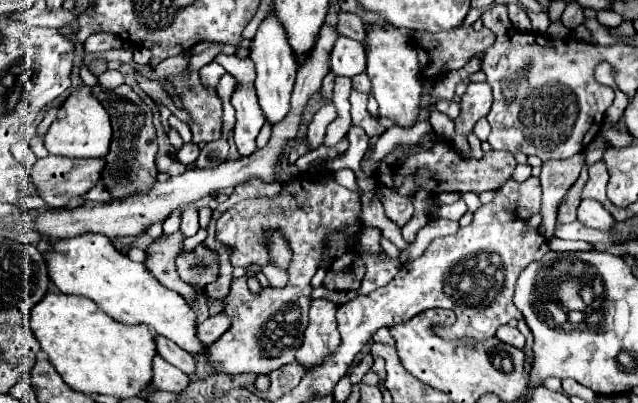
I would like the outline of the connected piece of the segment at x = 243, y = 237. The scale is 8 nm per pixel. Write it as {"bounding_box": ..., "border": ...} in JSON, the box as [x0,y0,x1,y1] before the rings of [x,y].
{"bounding_box":[207,172,361,374],"border":[[[323,172],[303,174],[293,182],[283,184],[283,192],[277,198],[257,198],[257,200],[243,200],[221,214],[217,220],[217,240],[225,244],[231,254],[233,264],[269,264],[269,254],[261,236],[267,230],[281,232],[287,240],[293,258],[289,266],[289,282],[283,290],[277,288],[263,288],[259,296],[251,294],[247,288],[247,278],[233,280],[231,292],[225,298],[225,314],[233,320],[231,328],[209,348],[207,360],[217,372],[225,374],[271,374],[285,364],[295,360],[295,352],[303,342],[303,332],[307,328],[307,308],[309,308],[309,294],[311,294],[311,278],[317,272],[321,262],[321,252],[325,248],[325,236],[349,224],[359,224],[361,202],[359,194],[351,192],[333,180],[321,182]]]}

